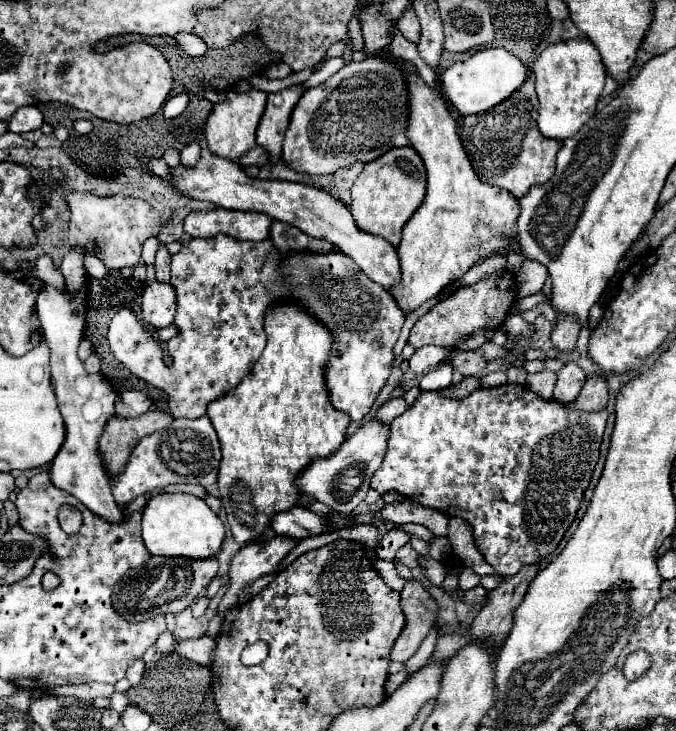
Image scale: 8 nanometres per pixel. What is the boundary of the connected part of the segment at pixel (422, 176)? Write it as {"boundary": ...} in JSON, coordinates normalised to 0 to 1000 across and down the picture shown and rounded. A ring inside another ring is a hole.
{"boundary":[[[584,202],[552,222],[543,222],[519,257],[519,293],[543,320],[570,326],[581,339],[593,331],[593,315],[614,287],[626,279],[632,260],[632,238],[623,213],[608,202]]]}

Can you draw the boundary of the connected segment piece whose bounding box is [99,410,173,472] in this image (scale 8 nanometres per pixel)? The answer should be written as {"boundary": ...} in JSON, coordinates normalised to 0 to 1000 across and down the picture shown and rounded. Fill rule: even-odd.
{"boundary":[[[220,561],[200,575],[176,575],[173,569],[167,569],[146,602],[155,640],[161,646],[170,646],[170,640],[176,640],[182,629],[188,629],[188,618],[194,618],[194,607],[200,607],[200,602],[209,602],[229,588],[244,588],[247,583],[253,583],[253,577],[256,569],[238,561]]]}

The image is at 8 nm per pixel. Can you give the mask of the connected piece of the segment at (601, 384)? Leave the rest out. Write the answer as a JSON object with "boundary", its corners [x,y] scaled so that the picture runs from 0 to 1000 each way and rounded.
{"boundary":[[[877,514],[865,523],[857,542],[842,553],[857,564],[886,564],[898,555],[898,525],[889,514]]]}

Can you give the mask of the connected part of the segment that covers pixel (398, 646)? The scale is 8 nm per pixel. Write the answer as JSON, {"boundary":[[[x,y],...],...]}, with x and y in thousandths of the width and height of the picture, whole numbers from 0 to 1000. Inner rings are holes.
{"boundary":[[[608,791],[593,807],[593,834],[599,840],[599,856],[578,889],[578,903],[584,906],[599,906],[617,892],[620,881],[635,867],[638,854],[643,854],[646,826],[629,802],[617,791]]]}

